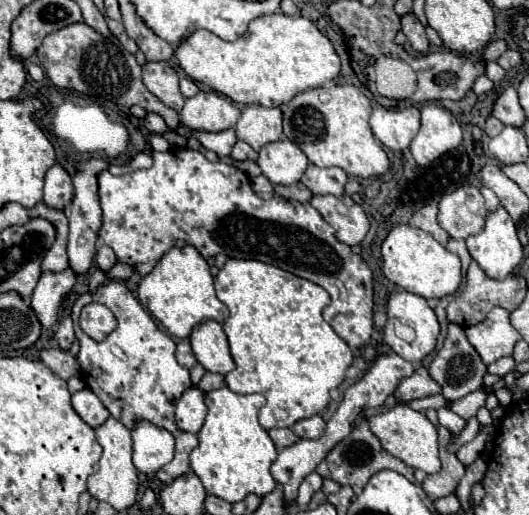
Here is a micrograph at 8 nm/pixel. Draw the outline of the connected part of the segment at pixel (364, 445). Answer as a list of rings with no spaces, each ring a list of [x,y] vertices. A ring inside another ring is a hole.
[[[376,409],[368,411],[368,413],[362,417],[360,425],[358,425],[356,429],[352,429],[352,433],[350,433],[344,441],[340,441],[340,443],[326,455],[326,459],[316,467],[316,473],[320,473],[320,475],[326,477],[326,479],[332,479],[332,481],[336,481],[336,483],[340,483],[340,485],[350,485],[350,487],[354,487],[354,485],[364,487],[364,485],[368,483],[368,479],[370,479],[374,473],[382,471],[382,469],[398,471],[398,473],[402,473],[404,477],[408,477],[408,479],[412,481],[412,467],[404,465],[400,459],[396,459],[396,457],[392,457],[390,453],[386,453],[384,447],[380,445],[380,441],[376,439],[376,435],[370,431],[368,419],[370,419],[372,413],[376,413]]]

